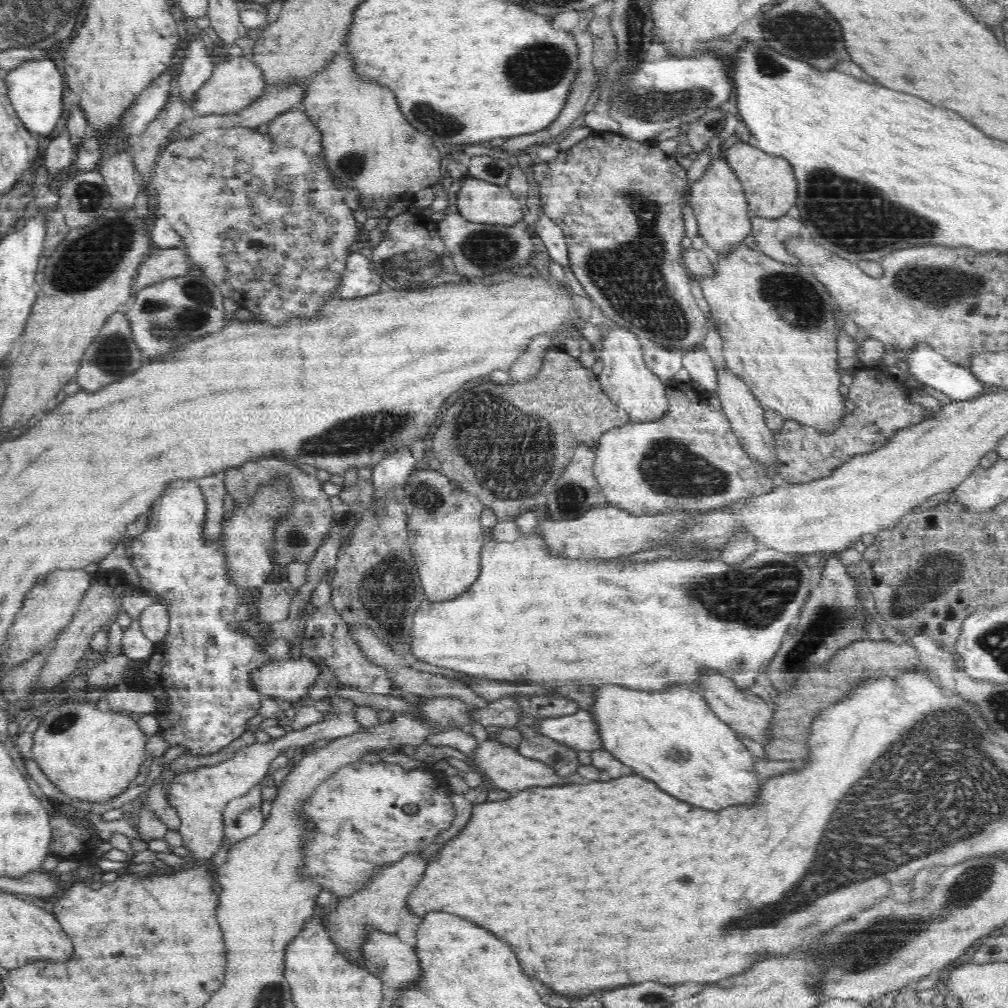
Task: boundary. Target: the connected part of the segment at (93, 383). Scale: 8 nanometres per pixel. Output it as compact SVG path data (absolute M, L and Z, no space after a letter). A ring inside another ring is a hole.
M120 310L109 316L109 319L100 329L98 337L86 350L75 381L85 392L94 393L100 388L108 386L108 384L134 374L138 371L138 368L142 367L142 364L146 364L144 355L139 351L138 345L134 343L134 337L131 336L130 321L124 311Z

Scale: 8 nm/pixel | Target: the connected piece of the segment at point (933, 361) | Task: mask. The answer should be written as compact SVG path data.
M926 344L918 346L907 355L909 374L920 383L940 390L952 401L968 401L992 391L968 368L951 364Z

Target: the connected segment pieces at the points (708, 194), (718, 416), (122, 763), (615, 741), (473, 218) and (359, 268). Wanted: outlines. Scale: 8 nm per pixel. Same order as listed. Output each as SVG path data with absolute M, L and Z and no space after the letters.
M735 134L726 139L720 146L718 157L706 166L703 175L691 188L690 204L697 220L698 234L718 258L728 254L733 247L742 243L744 238L753 232L745 192L738 177L729 168L726 159L728 148L738 141L740 140Z
M671 382L666 387L669 412L662 419L648 422L627 421L612 426L602 433L594 448L593 474L606 497L607 503L635 514L665 513L670 508L712 510L716 506L739 504L744 496L760 496L770 492L778 481L764 472L739 443L729 418L723 410L713 408L709 402L700 402L699 393L686 382Z
M86 690L69 694L63 704L44 714L43 721L34 732L32 759L38 763L48 780L66 796L85 803L102 804L132 786L142 762L148 757L148 736L138 727L136 716L113 710L98 710L95 702L85 698L85 693Z
M614 684L600 685L596 687L596 692L594 692L594 706L589 710L594 715L594 721L598 725L598 733L600 733L603 748L612 753L627 767L633 769L636 774L640 774L640 776L644 776L648 780L654 780L658 784L658 788L668 792L670 796L674 796L674 798L678 798L682 802L694 804L698 808L704 808L704 810L712 810L712 812L718 812L718 810L728 808L728 806L748 806L750 808L750 806L754 806L758 802L758 796L760 796L761 787L764 786L765 778L756 771L755 757L746 749L744 743L736 737L735 730L710 708L710 705L702 698L702 693L698 689L676 686L666 688L666 691L641 691Z
M467 177L457 194L452 197L452 201L461 215L471 223L513 227L518 221L528 220L518 203L519 198L511 193L507 185L502 186Z
M353 252L350 253L348 260L346 260L346 268L342 272L340 286L332 292L332 296L333 298L353 299L376 294L380 292L382 282L382 277L376 272L376 267L374 267L372 261L360 252Z

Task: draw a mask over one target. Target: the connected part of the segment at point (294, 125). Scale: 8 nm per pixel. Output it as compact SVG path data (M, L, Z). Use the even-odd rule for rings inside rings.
M304 108L280 113L268 124L268 137L279 146L298 147L310 157L321 155L322 133Z

